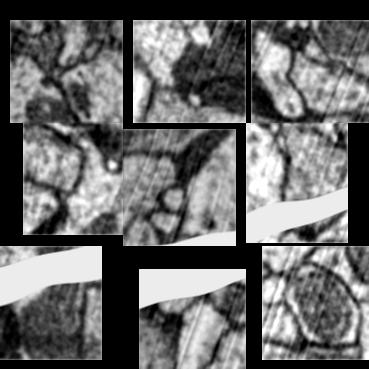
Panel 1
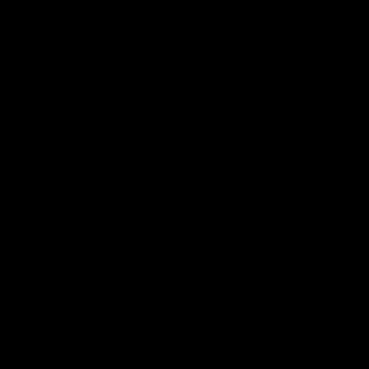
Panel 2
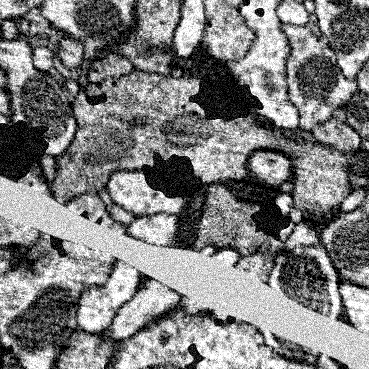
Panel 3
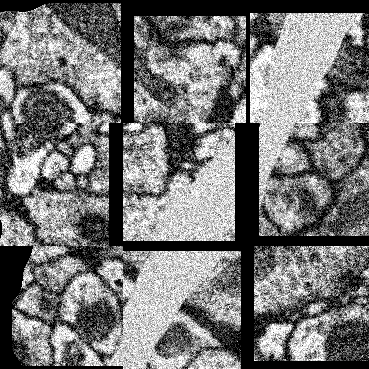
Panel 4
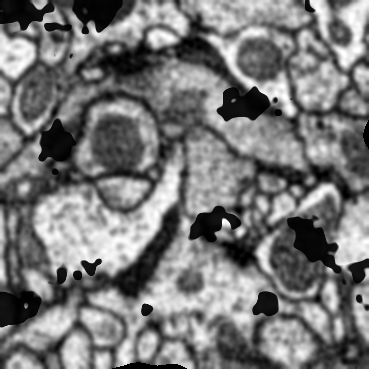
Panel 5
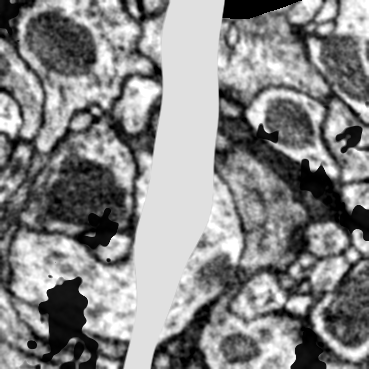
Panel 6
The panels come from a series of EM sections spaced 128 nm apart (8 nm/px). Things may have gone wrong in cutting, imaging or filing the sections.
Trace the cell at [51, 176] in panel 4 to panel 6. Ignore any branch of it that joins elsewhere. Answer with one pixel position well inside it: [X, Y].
[328, 272]

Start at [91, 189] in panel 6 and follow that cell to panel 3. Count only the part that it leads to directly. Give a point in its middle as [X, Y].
[142, 193]

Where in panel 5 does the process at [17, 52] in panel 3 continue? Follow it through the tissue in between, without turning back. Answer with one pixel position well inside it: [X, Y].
[36, 100]

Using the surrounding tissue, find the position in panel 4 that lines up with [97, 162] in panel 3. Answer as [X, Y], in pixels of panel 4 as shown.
[338, 216]

